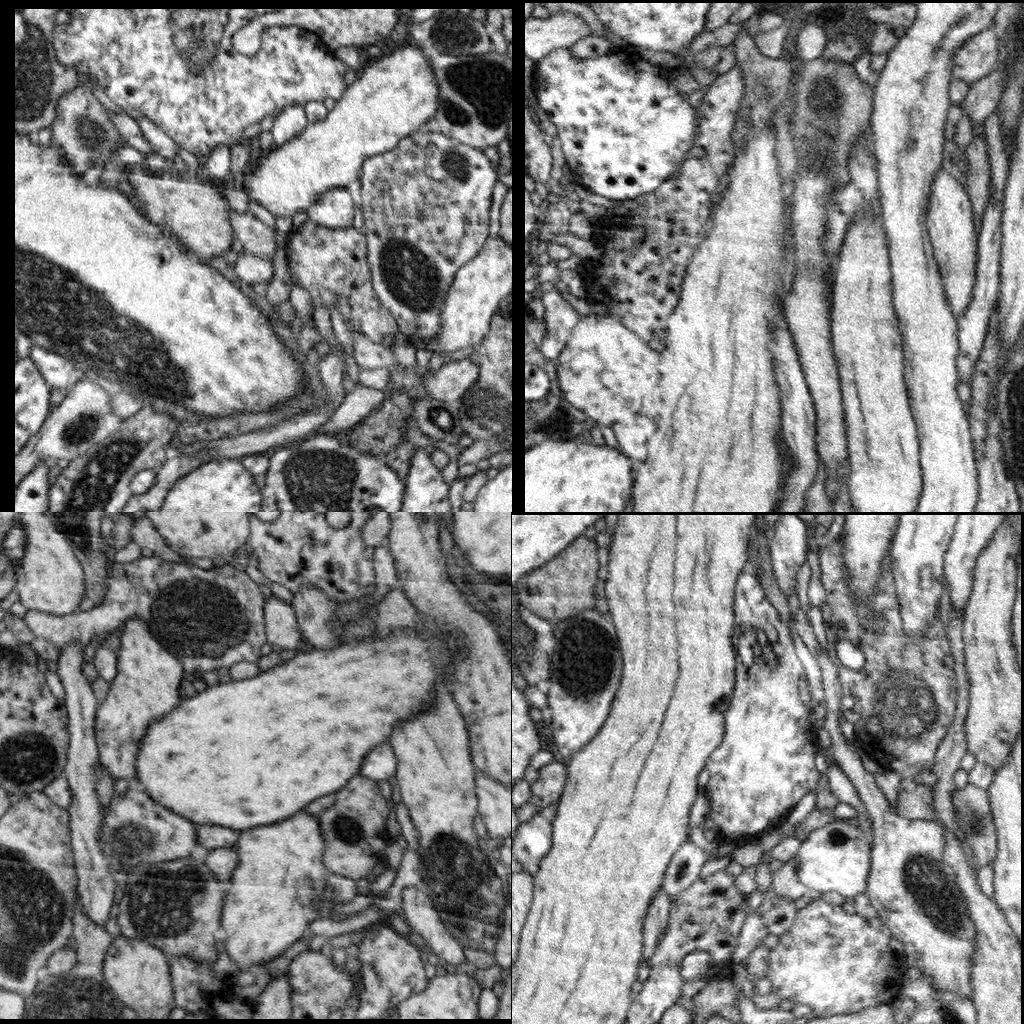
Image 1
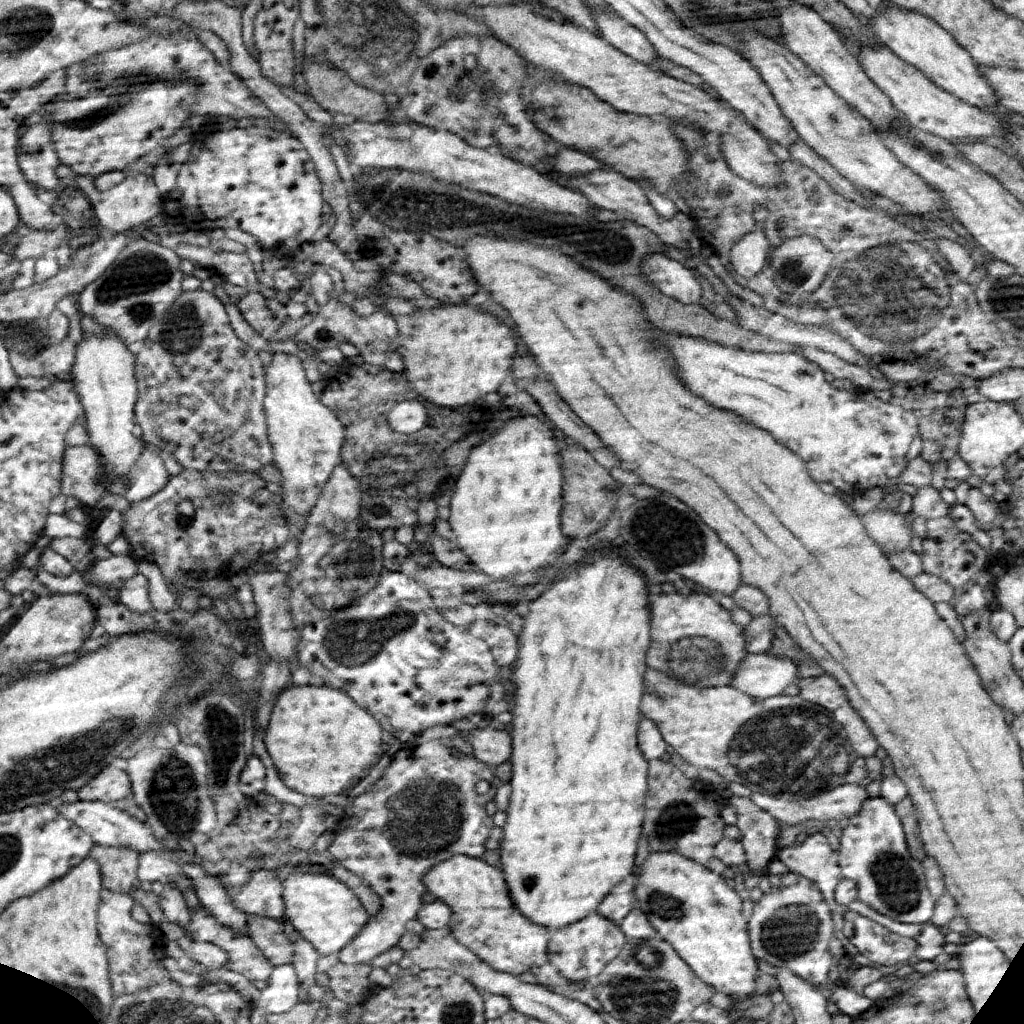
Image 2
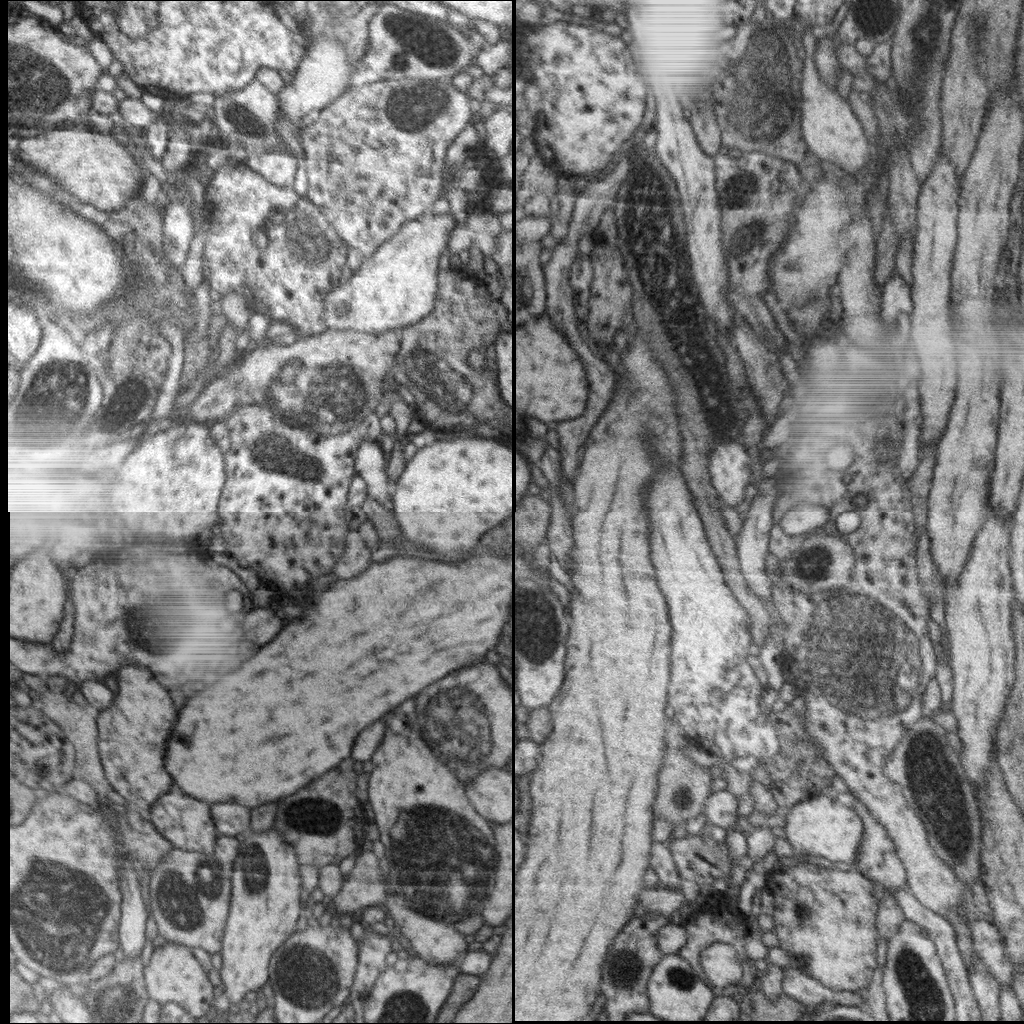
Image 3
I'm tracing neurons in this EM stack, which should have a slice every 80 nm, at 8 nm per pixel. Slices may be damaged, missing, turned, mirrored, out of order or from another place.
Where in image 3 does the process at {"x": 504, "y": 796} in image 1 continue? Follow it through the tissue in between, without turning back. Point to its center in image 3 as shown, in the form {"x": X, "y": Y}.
{"x": 495, "y": 794}

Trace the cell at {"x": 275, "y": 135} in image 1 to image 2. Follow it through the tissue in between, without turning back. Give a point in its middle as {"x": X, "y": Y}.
{"x": 83, "y": 477}

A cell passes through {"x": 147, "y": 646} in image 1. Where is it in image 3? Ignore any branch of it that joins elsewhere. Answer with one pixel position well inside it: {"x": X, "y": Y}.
{"x": 133, "y": 736}

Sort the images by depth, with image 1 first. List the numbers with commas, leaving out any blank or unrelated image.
1, 2, 3

